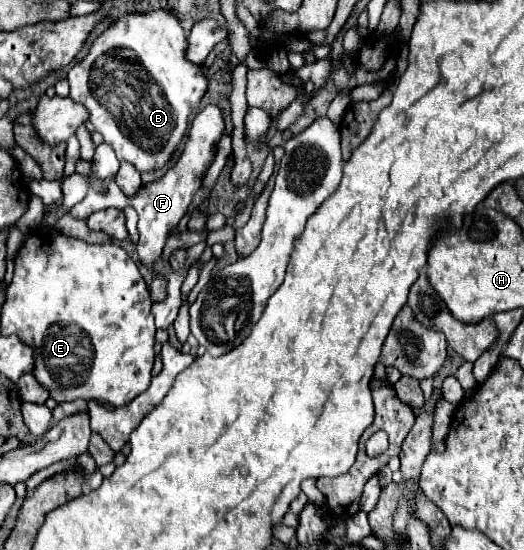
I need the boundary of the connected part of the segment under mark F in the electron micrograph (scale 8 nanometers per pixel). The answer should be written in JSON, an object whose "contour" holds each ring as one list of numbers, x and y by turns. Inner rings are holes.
{"contour":[[211,103,207,105,203,111,199,111,191,123,189,129,189,139,185,143,185,149,179,157,179,161,155,183,145,185,145,189,141,187,137,195,131,197,131,207,135,207,135,211,139,213,139,243,137,243,137,253,139,259,151,267,155,263,155,259,161,257,163,253,163,245,169,237,169,233,177,227,177,223,181,221,181,217,187,213,187,207,191,203,193,193,201,187,203,181,203,173,207,171,207,165,211,165,213,157,215,157,215,149,219,139,225,133,225,117,219,105]]}

